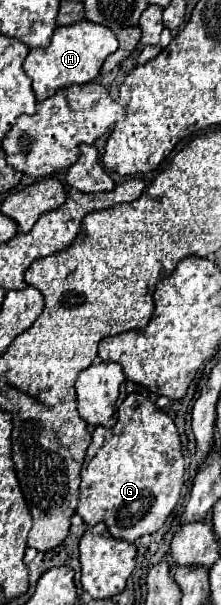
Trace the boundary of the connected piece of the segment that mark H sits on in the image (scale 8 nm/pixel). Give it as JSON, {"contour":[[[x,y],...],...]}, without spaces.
{"contour":[[[81,21],[81,23],[67,25],[67,27],[57,27],[47,49],[29,51],[29,55],[23,63],[23,69],[33,81],[33,91],[35,91],[37,101],[43,101],[43,99],[55,95],[63,87],[85,85],[85,83],[93,81],[99,75],[101,65],[107,59],[107,55],[111,55],[117,47],[119,47],[119,43],[111,29],[91,23],[91,21]]]}

